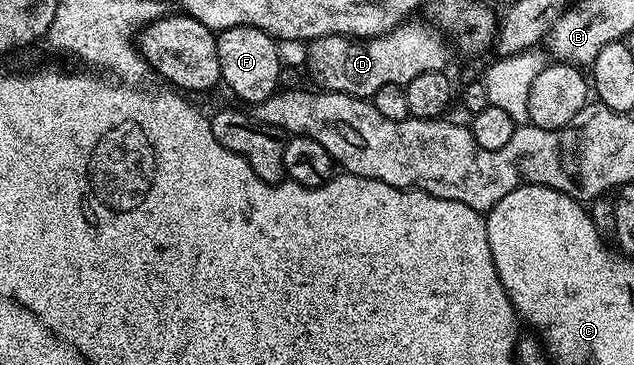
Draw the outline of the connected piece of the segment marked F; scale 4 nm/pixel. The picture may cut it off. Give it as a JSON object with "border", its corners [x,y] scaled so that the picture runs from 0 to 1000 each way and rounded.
{"border":[[[369,74],[344,88],[339,99],[345,159],[345,214],[350,236],[360,238],[377,271],[391,288],[418,277],[442,247],[440,129],[427,99],[404,74]]]}

